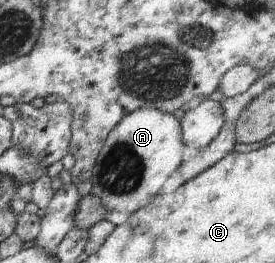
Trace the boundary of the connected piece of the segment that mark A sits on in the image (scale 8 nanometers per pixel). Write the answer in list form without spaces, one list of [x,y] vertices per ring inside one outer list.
[[[146,107],[130,113],[110,133],[92,177],[92,195],[100,197],[108,211],[128,216],[140,211],[142,201],[160,194],[168,179],[184,162],[183,126],[174,115],[154,107]]]

